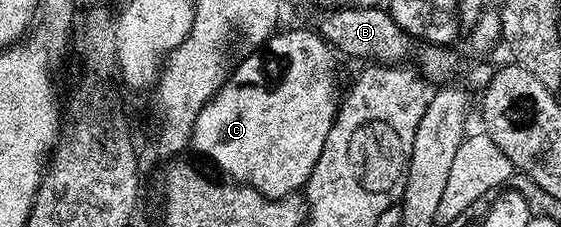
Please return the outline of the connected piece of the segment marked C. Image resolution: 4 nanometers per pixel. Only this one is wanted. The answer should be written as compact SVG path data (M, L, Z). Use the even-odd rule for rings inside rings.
M314 29L308 30L283 30L271 35L262 43L256 54L251 54L248 58L243 58L239 62L239 67L235 71L226 75L222 86L216 90L206 104L201 108L195 123L191 125L190 149L196 150L199 154L204 154L207 158L212 158L225 173L228 179L236 183L251 186L252 189L264 195L266 198L283 198L287 194L293 194L302 191L307 185L309 176L313 172L313 164L317 164L317 156L321 156L321 148L325 148L325 136L329 136L329 128L335 122L335 112L337 109L337 94L335 98L335 58L336 51L332 45L326 41Z

